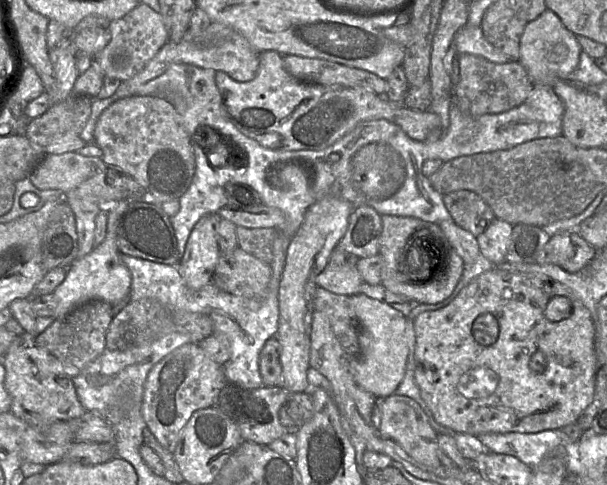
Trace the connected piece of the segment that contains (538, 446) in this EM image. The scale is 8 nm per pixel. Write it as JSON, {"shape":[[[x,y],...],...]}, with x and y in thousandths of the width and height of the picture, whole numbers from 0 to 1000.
{"shape":[[[924,885],[885,893],[799,893],[786,901],[809,932],[847,940],[876,965],[928,915]]]}

